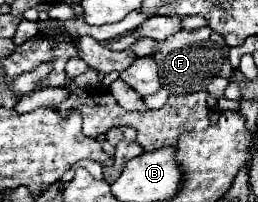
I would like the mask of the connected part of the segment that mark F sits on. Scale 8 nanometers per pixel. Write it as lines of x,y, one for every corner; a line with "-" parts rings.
210,27
194,29
194,31
178,31
176,35
168,37
166,41
160,43
158,51
154,53
154,61
160,71
160,83
162,87
172,93
172,95
188,95
196,91
204,91
206,85
214,77
224,77
230,79
232,67
228,63
228,43
224,37

